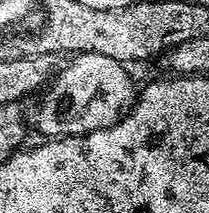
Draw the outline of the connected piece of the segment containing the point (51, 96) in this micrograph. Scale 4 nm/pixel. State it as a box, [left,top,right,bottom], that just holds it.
[22,51,137,137]

